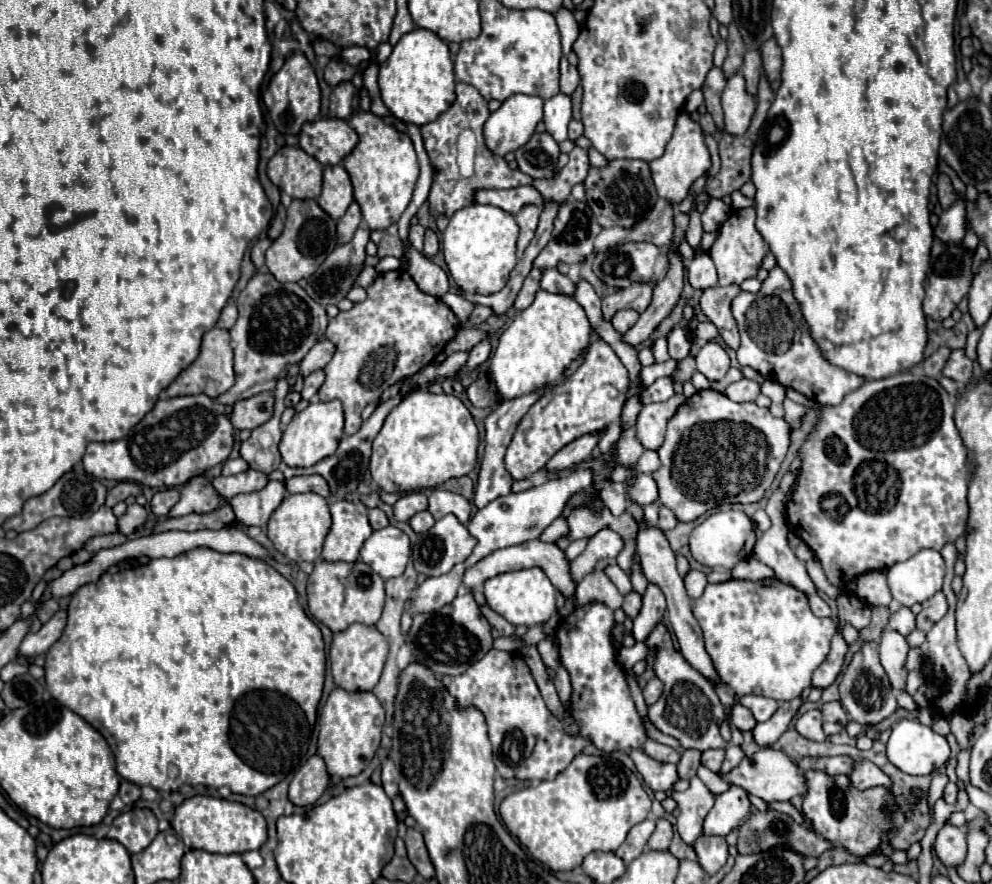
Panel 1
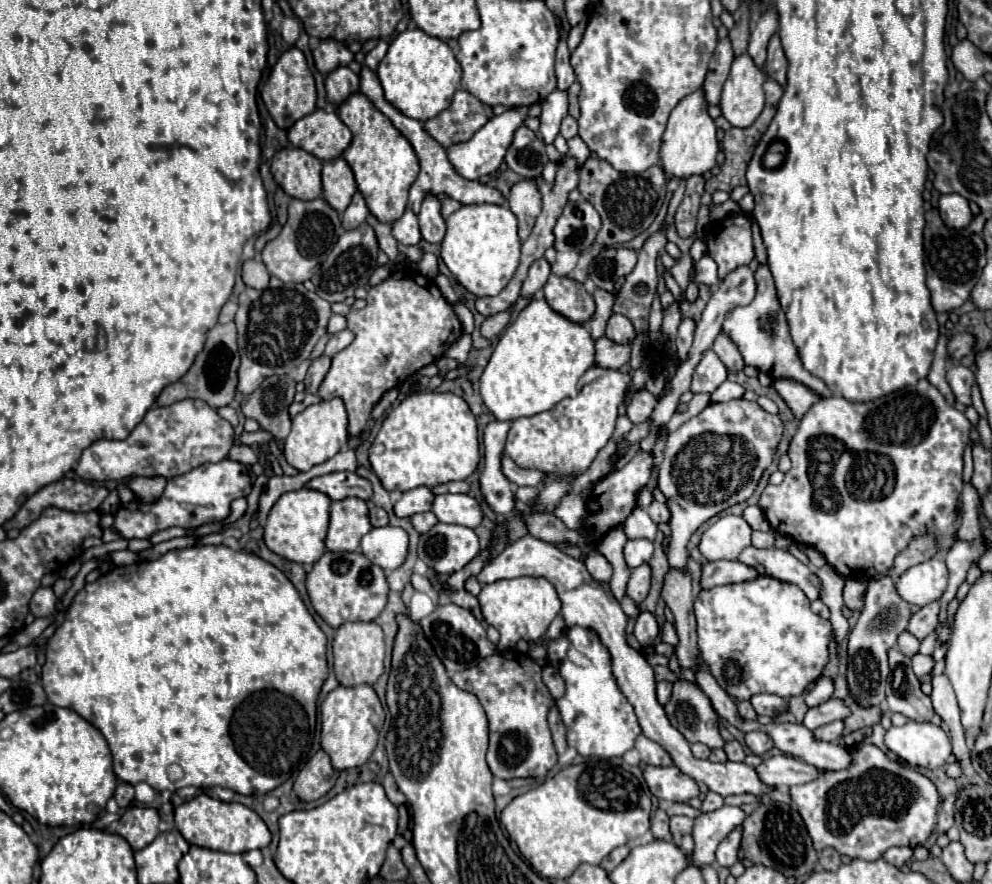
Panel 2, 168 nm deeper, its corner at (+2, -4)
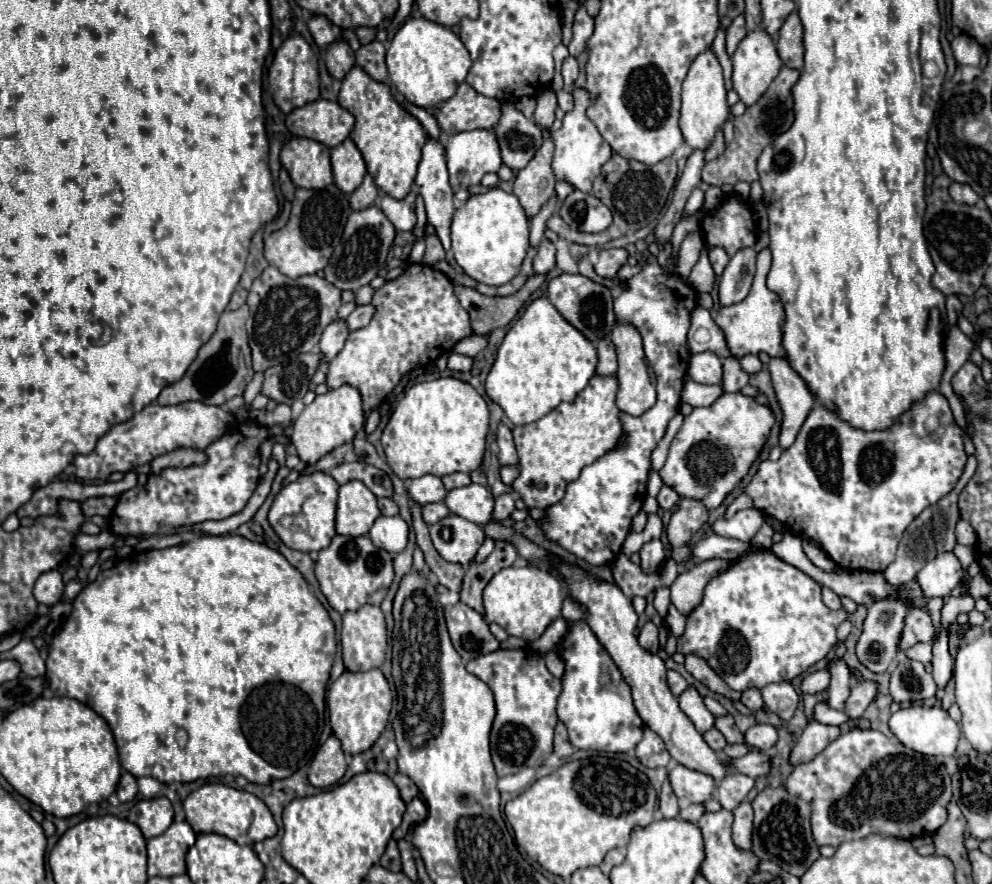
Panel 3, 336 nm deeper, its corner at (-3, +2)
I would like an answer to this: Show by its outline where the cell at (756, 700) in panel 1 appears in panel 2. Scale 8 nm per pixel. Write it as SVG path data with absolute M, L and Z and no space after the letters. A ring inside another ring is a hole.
M761 693L761 695L753 695L751 697L751 703L753 703L753 709L757 711L757 715L767 715L767 717L777 717L781 715L781 711L785 709L785 699L779 697L779 695L767 695L767 693Z

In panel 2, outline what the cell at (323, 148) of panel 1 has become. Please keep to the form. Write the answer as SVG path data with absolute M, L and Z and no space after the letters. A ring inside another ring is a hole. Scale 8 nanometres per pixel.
M315 109L289 127L289 141L321 161L331 161L349 147L351 131L337 113Z

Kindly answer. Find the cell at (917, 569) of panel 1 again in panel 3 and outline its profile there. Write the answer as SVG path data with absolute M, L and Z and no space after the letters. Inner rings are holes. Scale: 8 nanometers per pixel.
M942 553L928 561L916 575L924 597L948 597L962 577L962 565L954 553Z

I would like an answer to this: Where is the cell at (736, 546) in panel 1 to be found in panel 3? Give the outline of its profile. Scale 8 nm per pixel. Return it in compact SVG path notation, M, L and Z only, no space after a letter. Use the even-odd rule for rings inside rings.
M744 509L730 519L724 519L724 517L716 519L712 529L720 537L740 539L748 543L756 535L756 531L762 527L762 523L764 523L764 515L758 509Z

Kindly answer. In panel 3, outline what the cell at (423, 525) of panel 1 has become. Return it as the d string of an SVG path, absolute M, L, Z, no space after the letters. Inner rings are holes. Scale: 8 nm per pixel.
M430 503L430 505L424 505L424 507L422 507L422 519L424 519L428 525L432 525L432 523L436 523L436 521L448 517L448 515L450 515L450 513L448 513L448 507L446 507L444 503Z

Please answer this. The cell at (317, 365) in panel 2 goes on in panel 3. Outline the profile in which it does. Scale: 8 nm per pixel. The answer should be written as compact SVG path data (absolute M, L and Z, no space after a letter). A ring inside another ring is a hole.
M334 321L324 329L322 339L320 339L320 353L322 353L322 363L330 363L338 351L344 347L344 341L348 337L348 329L344 321Z

